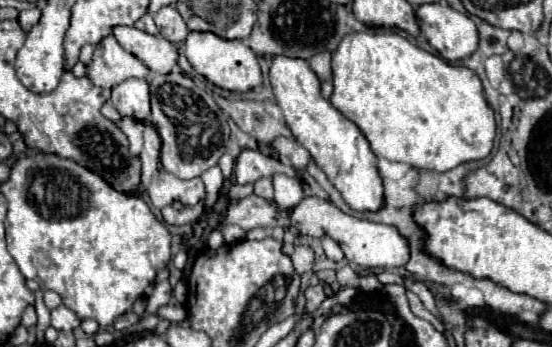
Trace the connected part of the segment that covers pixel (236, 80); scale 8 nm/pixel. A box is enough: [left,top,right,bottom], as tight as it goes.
[185,32,263,92]

